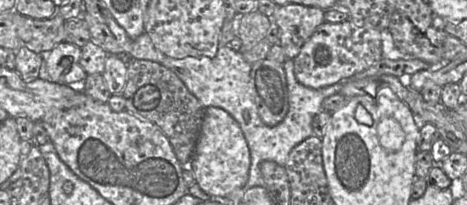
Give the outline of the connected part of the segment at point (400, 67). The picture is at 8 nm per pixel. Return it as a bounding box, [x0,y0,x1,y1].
[108,17,430,189]

